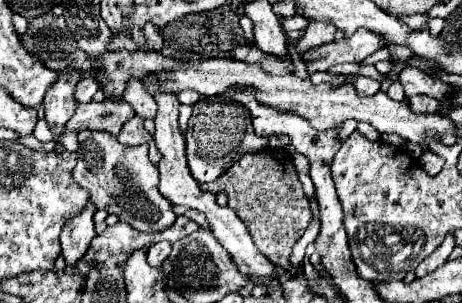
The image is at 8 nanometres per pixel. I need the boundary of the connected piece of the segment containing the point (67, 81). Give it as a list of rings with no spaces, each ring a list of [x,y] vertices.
[[[61,71],[57,81],[47,89],[43,99],[45,121],[55,135],[61,135],[65,123],[75,113],[79,101],[75,99],[75,87],[83,79],[83,75],[75,75],[75,71]]]

